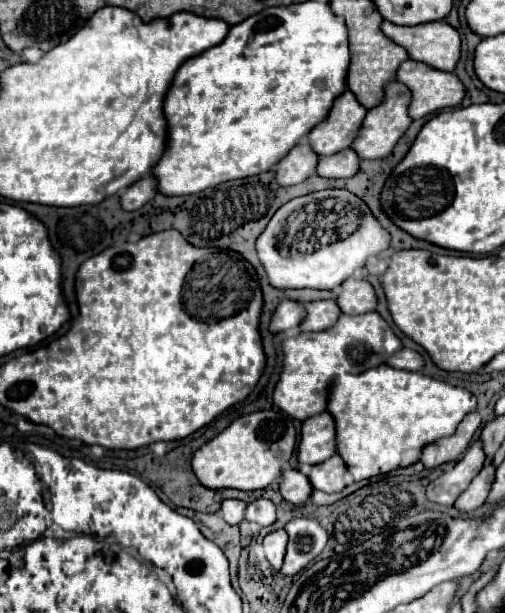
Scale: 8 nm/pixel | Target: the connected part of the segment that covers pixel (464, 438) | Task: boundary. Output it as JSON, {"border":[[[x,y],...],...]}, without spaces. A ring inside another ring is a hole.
{"border":[[[472,411],[468,413],[462,423],[458,425],[456,433],[452,437],[446,437],[446,439],[438,439],[434,445],[428,445],[422,453],[422,463],[426,469],[432,469],[432,467],[438,467],[442,463],[448,463],[448,461],[454,461],[458,459],[470,445],[474,433],[480,429],[480,415],[478,411]]]}

